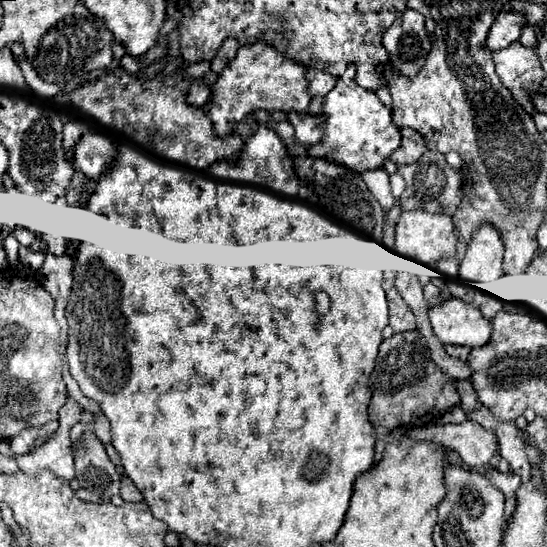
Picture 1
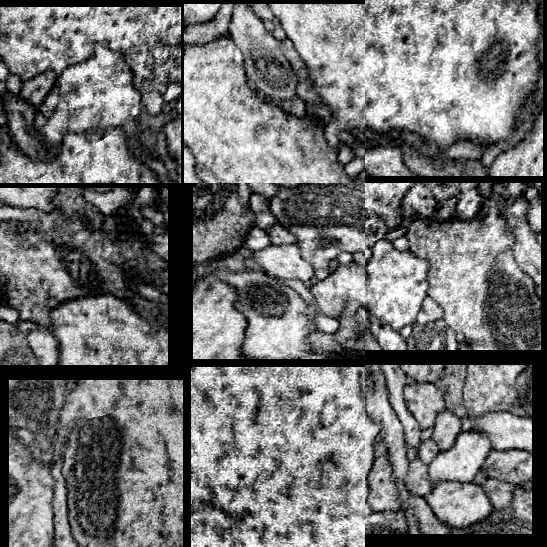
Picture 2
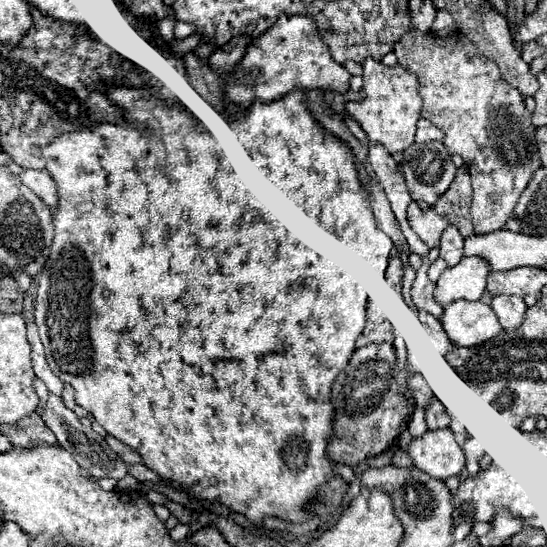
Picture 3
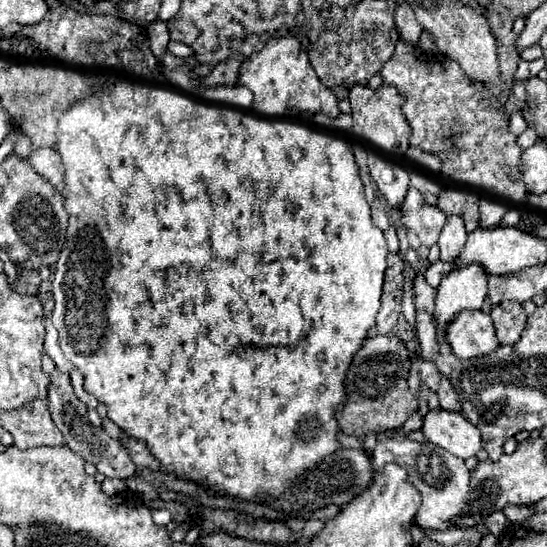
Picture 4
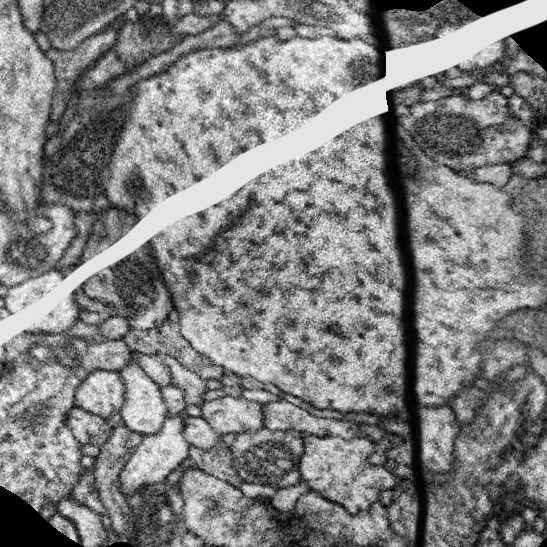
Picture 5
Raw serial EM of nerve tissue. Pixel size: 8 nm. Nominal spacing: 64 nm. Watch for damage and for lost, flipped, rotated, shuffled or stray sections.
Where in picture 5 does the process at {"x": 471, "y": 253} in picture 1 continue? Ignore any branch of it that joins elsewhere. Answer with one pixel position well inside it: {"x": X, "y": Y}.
{"x": 143, "y": 412}

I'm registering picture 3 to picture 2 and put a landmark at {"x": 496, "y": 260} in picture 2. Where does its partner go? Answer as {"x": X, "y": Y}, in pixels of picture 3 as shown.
{"x": 484, "y": 77}

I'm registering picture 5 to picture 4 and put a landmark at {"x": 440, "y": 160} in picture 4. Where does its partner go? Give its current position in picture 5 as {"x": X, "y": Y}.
{"x": 282, "y": 501}

